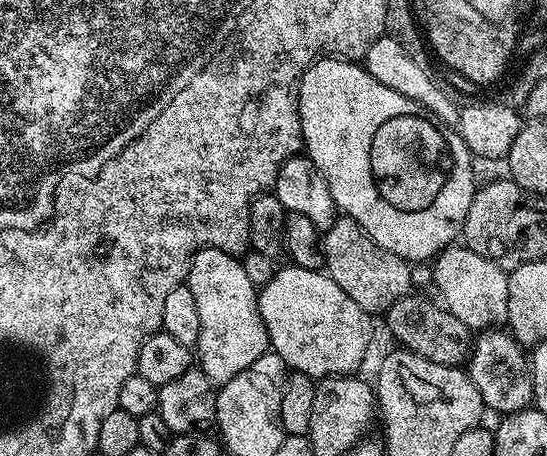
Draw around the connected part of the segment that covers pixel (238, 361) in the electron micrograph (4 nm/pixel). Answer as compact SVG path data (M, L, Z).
M204 247L195 253L191 261L191 269L187 285L191 293L195 293L195 305L199 308L199 341L195 348L195 359L199 362L199 370L215 385L231 381L243 369L247 369L253 361L263 357L270 350L269 334L263 325L263 317L257 304L258 288L247 278L240 258L231 253L223 253L223 249Z

